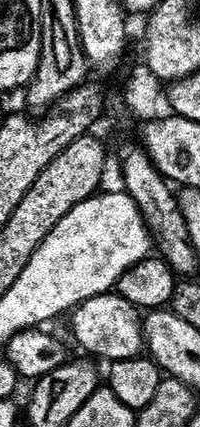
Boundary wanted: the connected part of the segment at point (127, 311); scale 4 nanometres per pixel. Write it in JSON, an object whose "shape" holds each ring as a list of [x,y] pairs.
{"shape":[[[108,291],[88,297],[84,302],[73,307],[69,320],[75,340],[88,353],[104,358],[106,362],[138,358],[145,349],[141,311],[121,294]]]}

